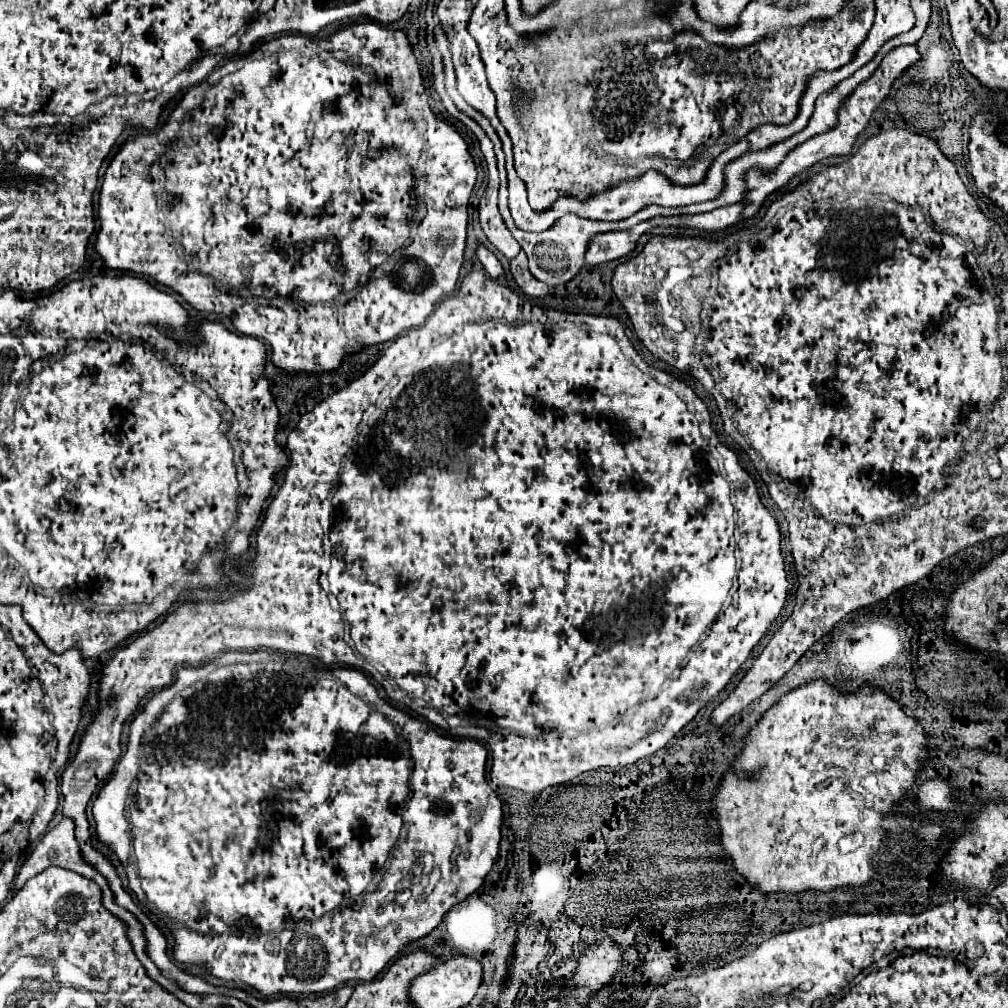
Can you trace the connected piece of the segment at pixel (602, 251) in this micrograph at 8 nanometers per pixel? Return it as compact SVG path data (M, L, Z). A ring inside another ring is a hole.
M647 221L623 233L617 231L617 233L607 233L607 235L595 235L595 239L591 239L591 247L587 249L587 263L603 265L603 263L627 257L639 243L639 237L649 233L651 229L653 225L651 221Z

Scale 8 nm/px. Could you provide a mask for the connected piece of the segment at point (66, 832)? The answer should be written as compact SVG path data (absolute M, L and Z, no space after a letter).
M63 819L57 827L53 827L41 837L41 841L35 845L31 855L21 865L13 881L13 889L19 891L27 879L39 875L41 871L53 865L69 869L69 871L77 871L79 875L89 877L89 879L93 879L97 873L95 869L91 869L91 865L85 865L81 861L81 853L79 853L79 845L75 843L71 819Z

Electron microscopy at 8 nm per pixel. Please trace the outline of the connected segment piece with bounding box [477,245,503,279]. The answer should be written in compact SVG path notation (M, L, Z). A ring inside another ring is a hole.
M483 245L477 249L477 257L479 257L485 273L487 273L491 279L499 279L499 277L503 275L503 267L501 267L499 259L497 259L491 251L487 251Z

